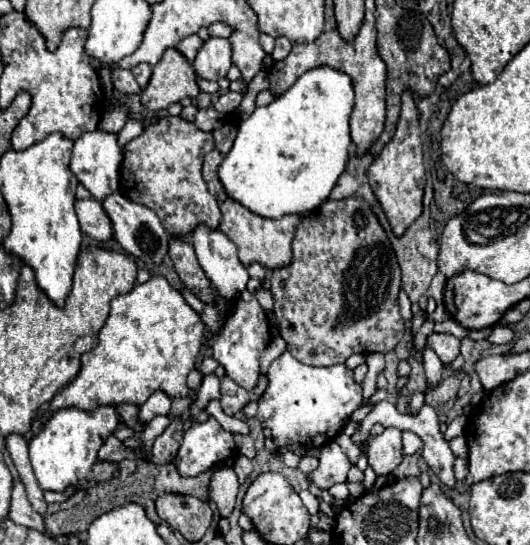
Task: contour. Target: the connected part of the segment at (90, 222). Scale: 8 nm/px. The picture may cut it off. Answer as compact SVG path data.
M78 200L76 202L76 214L78 214L78 222L84 234L88 234L90 238L98 240L98 242L108 242L114 236L112 230L112 222L108 218L108 214L104 212L102 204L96 200Z

